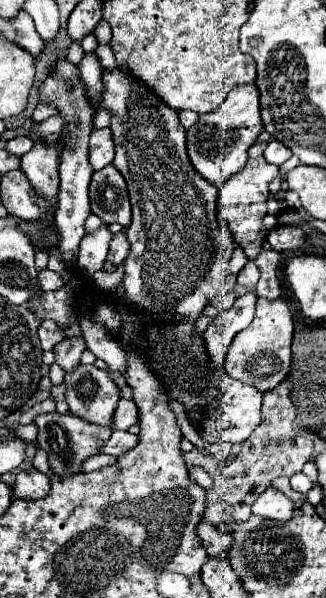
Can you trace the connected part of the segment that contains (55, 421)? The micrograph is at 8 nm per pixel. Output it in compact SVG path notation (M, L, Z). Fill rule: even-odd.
M45 413L39 415L35 419L35 425L39 429L37 433L37 445L39 449L43 449L49 457L49 467L51 467L51 475L59 475L63 479L73 477L77 473L83 473L81 465L85 463L87 457L99 455L101 453L101 443L105 443L109 439L109 435L113 433L111 427L101 427L101 425L91 425L83 419L79 419L77 415L71 413Z

